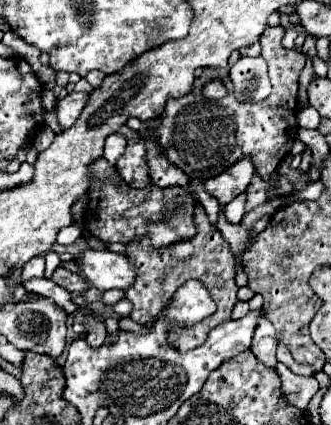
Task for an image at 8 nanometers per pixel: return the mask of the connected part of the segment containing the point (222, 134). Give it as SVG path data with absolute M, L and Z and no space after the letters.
M267 27L261 35L263 59L269 63L269 79L273 83L273 93L261 103L239 103L231 91L227 97L219 99L215 107L193 107L201 95L205 83L213 79L221 79L225 87L229 81L229 65L225 69L205 69L205 73L195 81L195 89L191 95L181 99L169 99L165 117L161 119L159 129L155 129L155 141L161 153L173 161L189 179L207 181L217 173L229 169L229 165L237 163L241 157L251 157L255 173L261 177L269 177L277 171L279 163L289 155L291 145L297 139L297 89L299 89L299 73L305 67L305 55L301 51L285 49L281 45L285 29Z

